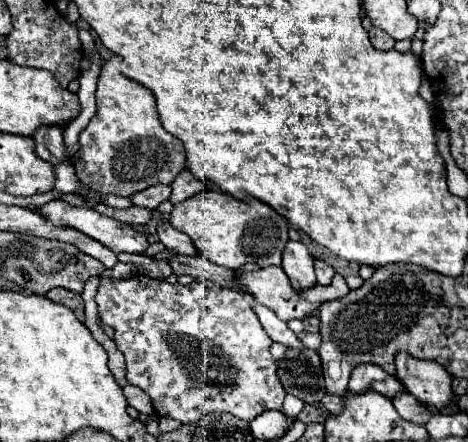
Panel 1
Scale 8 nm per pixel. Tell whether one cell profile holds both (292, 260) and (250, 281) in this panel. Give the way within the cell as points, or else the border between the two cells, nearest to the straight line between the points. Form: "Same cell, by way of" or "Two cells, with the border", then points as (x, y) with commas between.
Two cells, with the border (281, 266), (289, 277), (291, 286), (294, 286), (297, 292), (304, 292), (314, 288), (318, 283)

